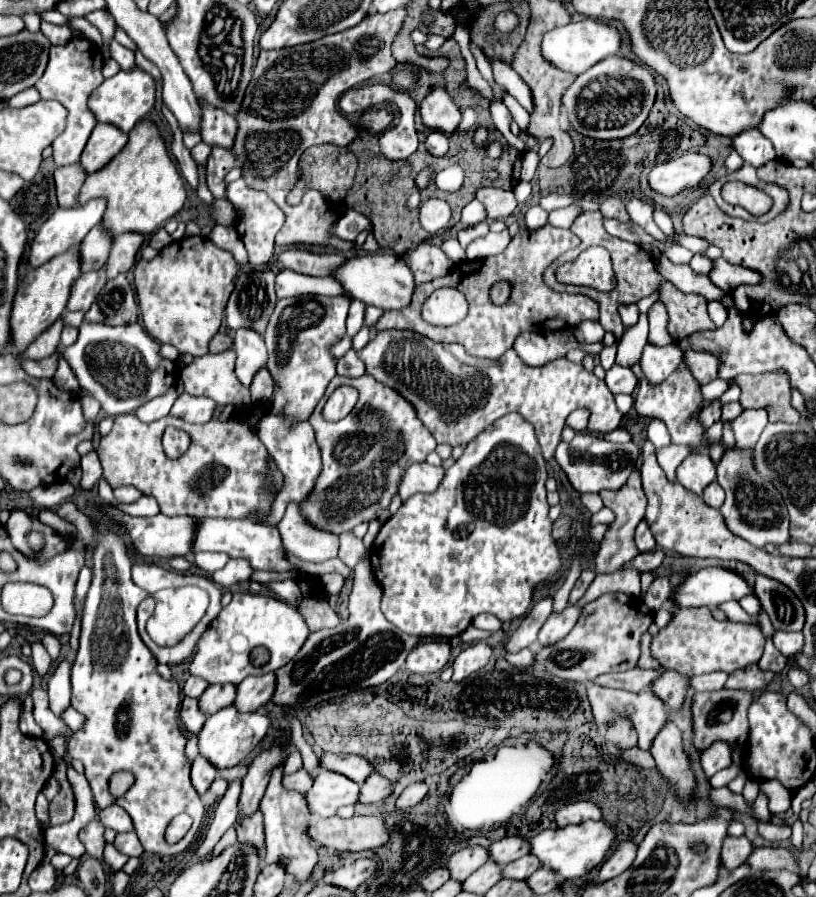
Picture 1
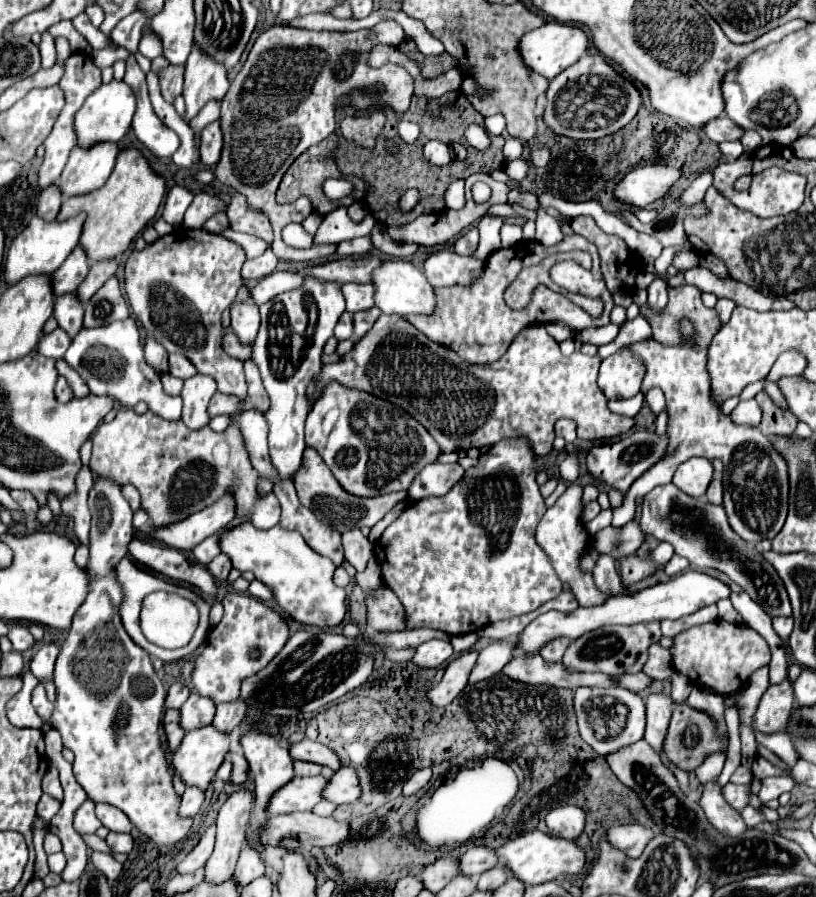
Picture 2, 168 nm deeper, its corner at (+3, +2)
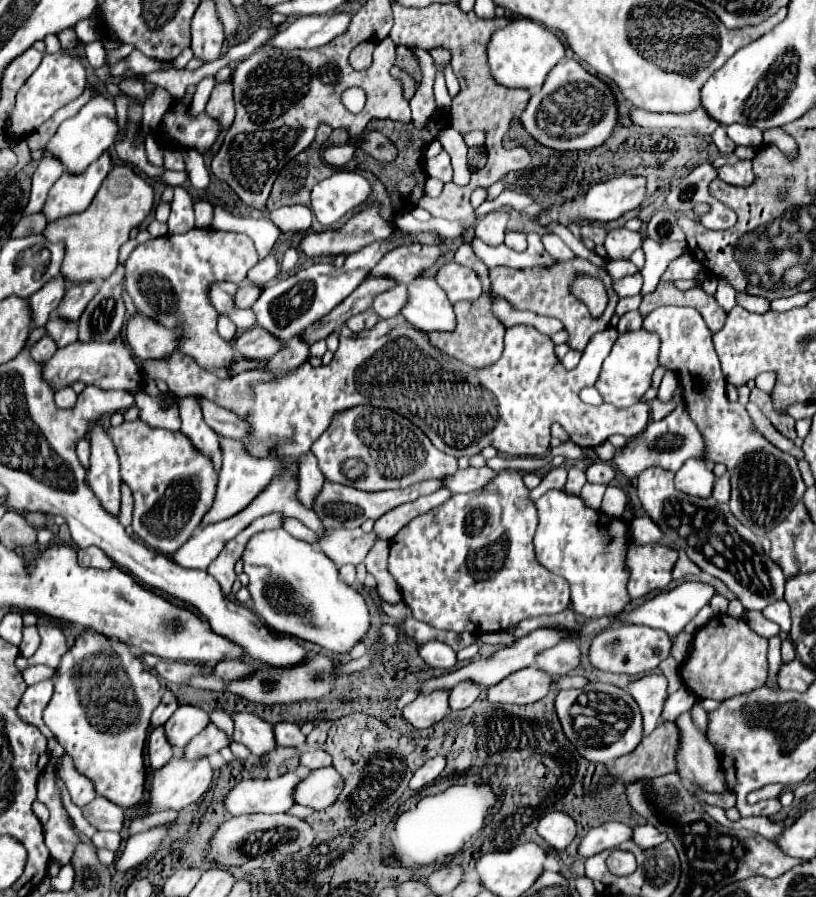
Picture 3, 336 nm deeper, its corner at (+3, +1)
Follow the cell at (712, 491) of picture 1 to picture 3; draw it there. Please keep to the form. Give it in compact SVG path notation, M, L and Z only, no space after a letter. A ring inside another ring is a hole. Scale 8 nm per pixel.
M722 475L722 477L716 479L714 489L712 489L712 497L718 499L718 503L728 503L728 497L730 497L730 479L728 479L728 475Z

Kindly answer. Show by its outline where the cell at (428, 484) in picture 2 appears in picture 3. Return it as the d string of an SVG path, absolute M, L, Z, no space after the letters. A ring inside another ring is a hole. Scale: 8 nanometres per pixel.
M466 467L466 469L458 469L454 475L446 475L442 479L442 485L452 491L452 493L472 493L478 491L480 487L484 487L496 473L488 467Z

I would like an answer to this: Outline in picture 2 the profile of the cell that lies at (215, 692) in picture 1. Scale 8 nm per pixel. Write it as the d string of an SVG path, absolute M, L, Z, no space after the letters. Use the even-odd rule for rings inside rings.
M192 692L190 698L180 708L180 720L178 720L178 724L186 732L196 730L196 728L208 726L212 722L212 718L214 718L214 712L216 712L216 706L214 706L214 702L210 698Z

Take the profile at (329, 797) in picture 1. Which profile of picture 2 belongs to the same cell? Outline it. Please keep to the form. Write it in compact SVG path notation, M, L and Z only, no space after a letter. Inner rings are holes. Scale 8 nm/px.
M318 774L318 776L306 776L306 778L298 778L294 776L286 786L278 788L278 792L272 794L270 798L270 806L266 808L266 812L270 816L276 814L290 814L290 812L302 812L302 810L310 810L314 804L318 804L322 800L320 792L326 786L326 776Z

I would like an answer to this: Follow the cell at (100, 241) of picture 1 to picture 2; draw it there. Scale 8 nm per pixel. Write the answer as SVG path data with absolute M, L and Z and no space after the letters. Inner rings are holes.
M78 246L66 258L66 262L62 262L62 266L50 276L54 296L62 296L62 294L74 292L78 288L78 284L86 278L86 274L88 274L88 260L86 260L84 250Z

